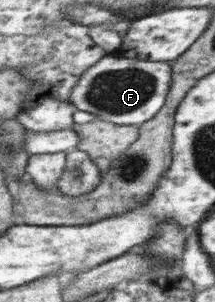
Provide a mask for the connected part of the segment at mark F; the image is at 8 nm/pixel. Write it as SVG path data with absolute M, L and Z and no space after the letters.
M106 55L82 73L72 88L69 101L76 111L92 113L100 121L138 126L148 122L165 106L172 83L171 62Z

